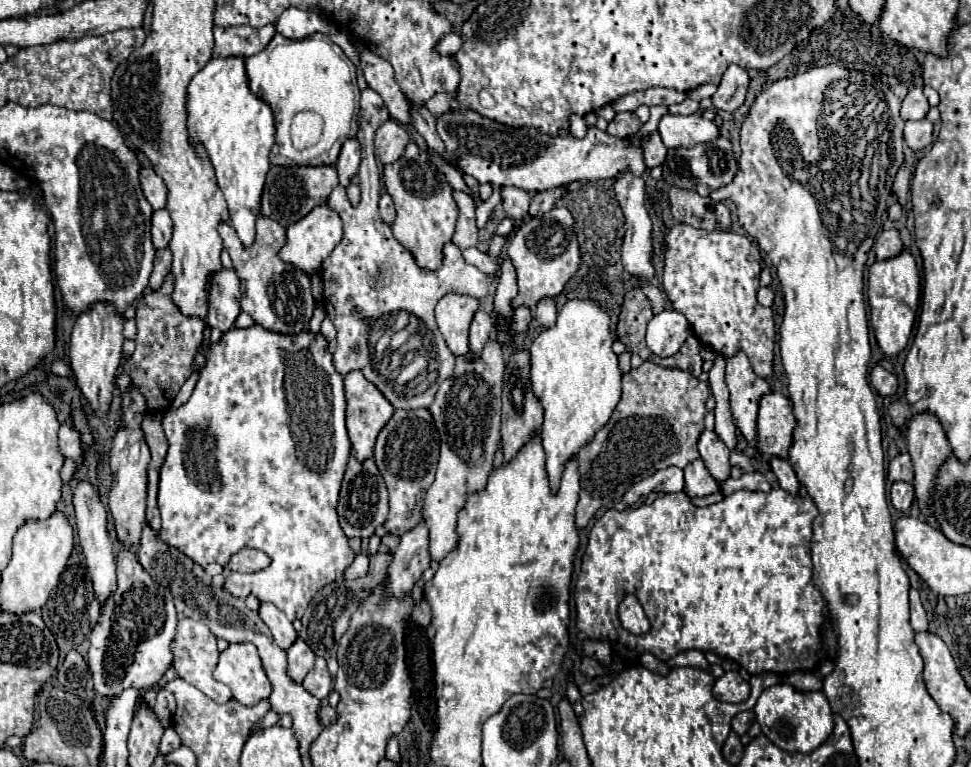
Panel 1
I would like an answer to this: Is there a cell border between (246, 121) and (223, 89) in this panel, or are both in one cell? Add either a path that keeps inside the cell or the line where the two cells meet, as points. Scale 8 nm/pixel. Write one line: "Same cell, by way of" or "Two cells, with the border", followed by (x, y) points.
Same cell, by way of (233, 106)

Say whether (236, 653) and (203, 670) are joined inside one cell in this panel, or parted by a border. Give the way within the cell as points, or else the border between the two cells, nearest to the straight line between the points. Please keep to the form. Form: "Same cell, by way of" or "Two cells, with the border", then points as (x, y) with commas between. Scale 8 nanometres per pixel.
Two cells, with the border (220, 652), (213, 676), (215, 680), (231, 688), (233, 699)

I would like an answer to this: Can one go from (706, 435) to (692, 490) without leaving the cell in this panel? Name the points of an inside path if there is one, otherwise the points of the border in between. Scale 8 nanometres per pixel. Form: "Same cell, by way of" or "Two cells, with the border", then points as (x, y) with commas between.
Two cells, with the border (700, 457), (703, 459), (711, 476), (718, 483)

